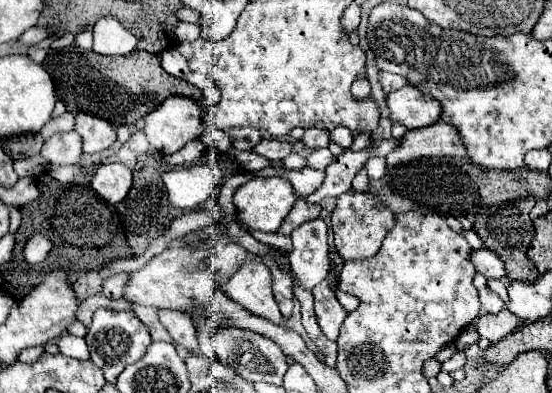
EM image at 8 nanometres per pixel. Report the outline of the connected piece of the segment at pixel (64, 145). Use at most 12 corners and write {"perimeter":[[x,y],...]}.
{"perimeter":[[76,131],[54,133],[40,155],[50,165],[76,165],[82,137]]}

